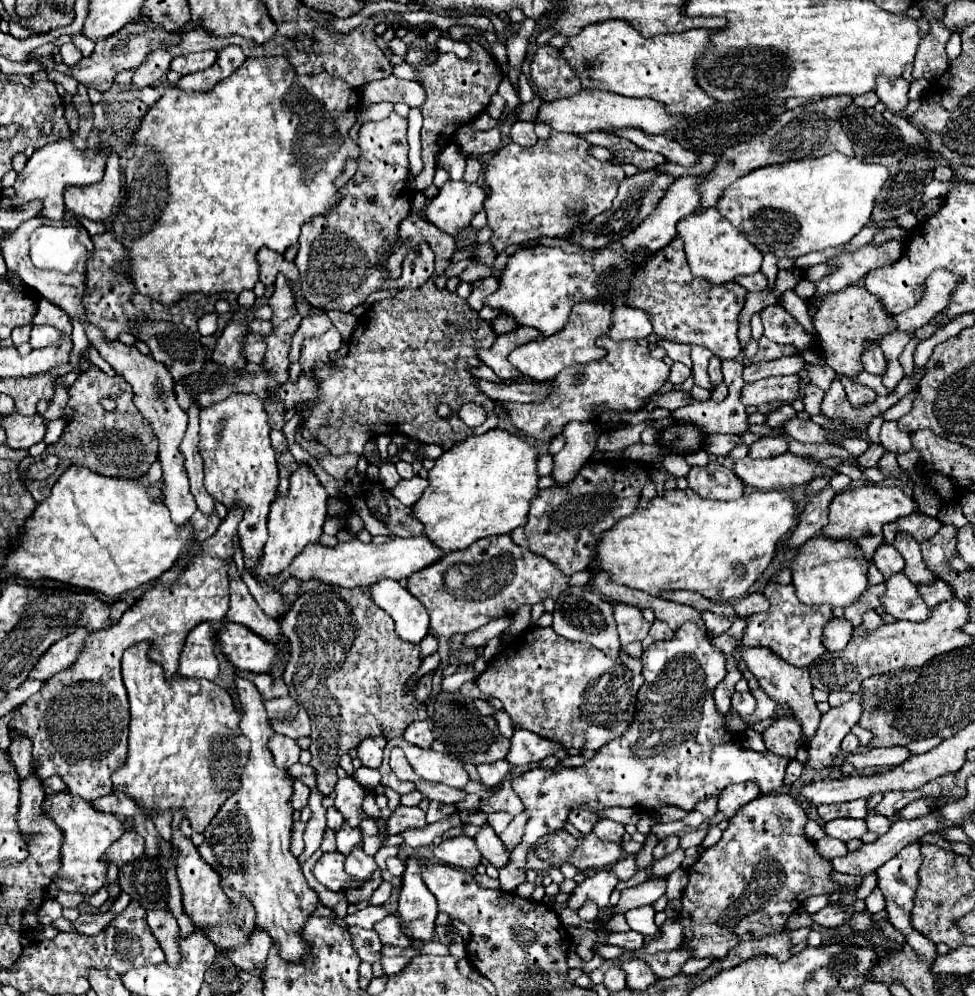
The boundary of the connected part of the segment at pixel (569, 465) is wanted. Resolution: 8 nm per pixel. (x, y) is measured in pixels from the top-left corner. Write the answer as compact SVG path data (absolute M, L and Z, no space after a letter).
M569 422L565 426L565 448L553 456L551 478L555 484L569 484L577 476L577 472L589 462L599 434L599 428L591 422Z

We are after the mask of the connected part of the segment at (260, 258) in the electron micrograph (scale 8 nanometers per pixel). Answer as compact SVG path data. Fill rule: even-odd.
M261 248L259 254L257 254L257 264L259 264L259 276L261 276L261 282L265 286L271 286L275 284L275 276L281 272L287 276L287 280L291 284L297 282L299 278L299 270L295 268L293 262L287 262L281 254L275 254L273 250L269 248Z

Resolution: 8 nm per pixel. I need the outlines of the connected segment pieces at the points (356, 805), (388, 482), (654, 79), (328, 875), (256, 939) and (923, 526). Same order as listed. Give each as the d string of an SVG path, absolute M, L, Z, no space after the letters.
M343 778L335 786L335 806L343 814L343 820L349 826L359 826L359 822L365 818L365 812L361 808L361 802L365 798L365 790L351 778Z
M380 455L376 457L369 458L369 462L372 464L375 464L379 467L379 481L382 484L382 486L386 489L392 488L395 486L401 477L397 473L396 467L392 463L384 463L380 462L379 459Z
M607 20L583 28L577 36L571 36L559 52L585 90L607 90L631 98L659 100L669 108L667 112L671 112L671 116L691 118L715 102L697 86L693 78L697 56L707 50L709 36L709 30L699 28L681 34L643 38L631 24L623 20Z
M329 852L329 854L323 854L317 864L313 866L313 876L323 884L327 886L329 890L335 890L339 892L341 886L345 882L349 882L349 876L347 872L343 870L343 862L345 862L345 856L341 852Z
M255 930L253 938L247 940L245 946L239 946L229 954L229 962L235 964L239 970L249 970L249 962L251 962L253 964L251 972L255 972L255 976L259 980L263 980L263 976L265 976L265 960L269 956L271 944L273 942L271 942L269 934L263 934L263 932Z
M911 514L907 518L899 518L891 524L885 524L883 540L885 540L885 544L893 544L893 536L897 532L909 532L917 542L923 542L923 540L931 538L933 534L937 534L939 528L941 528L941 522L937 518L931 518L925 514Z

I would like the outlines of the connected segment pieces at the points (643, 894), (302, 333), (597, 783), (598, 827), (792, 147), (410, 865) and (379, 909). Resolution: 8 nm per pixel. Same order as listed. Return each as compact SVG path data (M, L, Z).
M653 878L635 888L627 888L621 892L621 898L619 898L617 906L613 906L611 914L625 914L631 908L641 908L645 904L653 904L657 898L661 898L665 894L665 888L667 888L667 884L661 878Z
M323 312L323 314L309 314L301 320L297 332L293 334L293 346L291 346L291 352L289 352L289 360L291 362L297 362L299 360L299 346L305 338L311 338L311 336L321 336L323 332L327 332L329 328L333 326L333 322L329 320L329 316Z
M683 624L675 638L669 642L651 644L641 656L643 660L643 678L645 684L639 688L637 694L637 710L635 718L631 722L631 728L625 736L607 742L603 748L597 750L595 758L587 760L579 768L533 768L531 772L519 776L513 780L513 790L521 798L525 812L529 814L529 822L525 826L525 834L521 844L511 852L511 864L503 870L499 870L499 882L501 890L513 892L519 884L525 882L525 856L531 846L537 844L541 836L547 832L564 829L564 823L568 821L571 808L589 810L589 812L603 812L605 808L623 806L623 808L637 808L643 812L657 812L661 806L677 806L681 810L693 810L697 802L719 796L729 784L735 782L755 782L761 790L761 794L775 792L783 786L785 768L793 758L777 756L769 750L755 752L745 748L743 744L733 744L735 734L729 734L725 726L725 716L717 712L713 690L717 682L723 680L727 674L725 670L725 656L723 652L717 652L711 646L711 640L693 624Z
M599 820L593 828L593 832L601 838L601 840L621 840L623 834L625 834L625 826L619 824L619 822L613 822L613 820Z
M835 96L819 102L811 102L793 110L787 110L777 118L773 128L769 128L765 134L755 136L753 140L739 144L735 148L725 150L719 158L717 164L711 170L711 176L703 180L703 188L699 188L701 204L695 210L695 214L705 212L707 208L713 208L723 192L731 182L737 178L745 176L747 172L753 172L755 168L767 166L767 164L781 164L781 162L791 162L791 160L801 160L801 158L819 158L823 154L829 154L833 150L839 150L847 156L855 156L851 140L845 136L841 124L839 124L839 114L843 108L851 104L851 96Z
M415 858L407 860L397 914L401 918L403 932L407 932L411 940L429 942L435 936L435 918L439 914L437 900L425 886L421 866Z
M367 906L363 910L357 910L355 914L347 914L345 922L347 926L361 926L361 928L373 928L373 924L377 920L383 920L389 914L389 910L385 906Z

